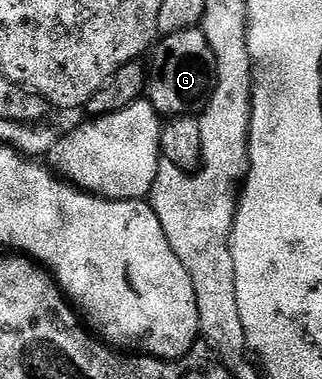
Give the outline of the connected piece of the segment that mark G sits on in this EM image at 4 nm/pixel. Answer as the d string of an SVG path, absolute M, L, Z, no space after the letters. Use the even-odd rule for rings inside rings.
M195 27L171 32L155 45L155 52L152 68L150 64L146 96L156 111L164 118L203 113L210 97L216 93L216 55L203 30Z

